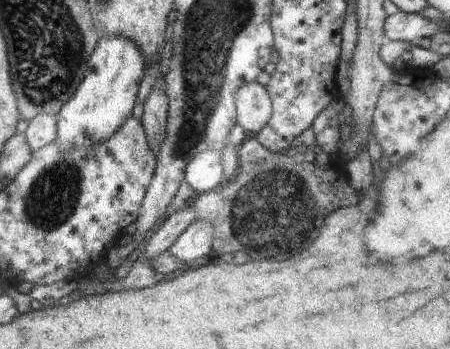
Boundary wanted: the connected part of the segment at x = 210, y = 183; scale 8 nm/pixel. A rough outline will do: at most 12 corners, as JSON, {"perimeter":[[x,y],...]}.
{"perimeter":[[224,148],[201,151],[188,162],[185,181],[196,195],[224,176]]}

